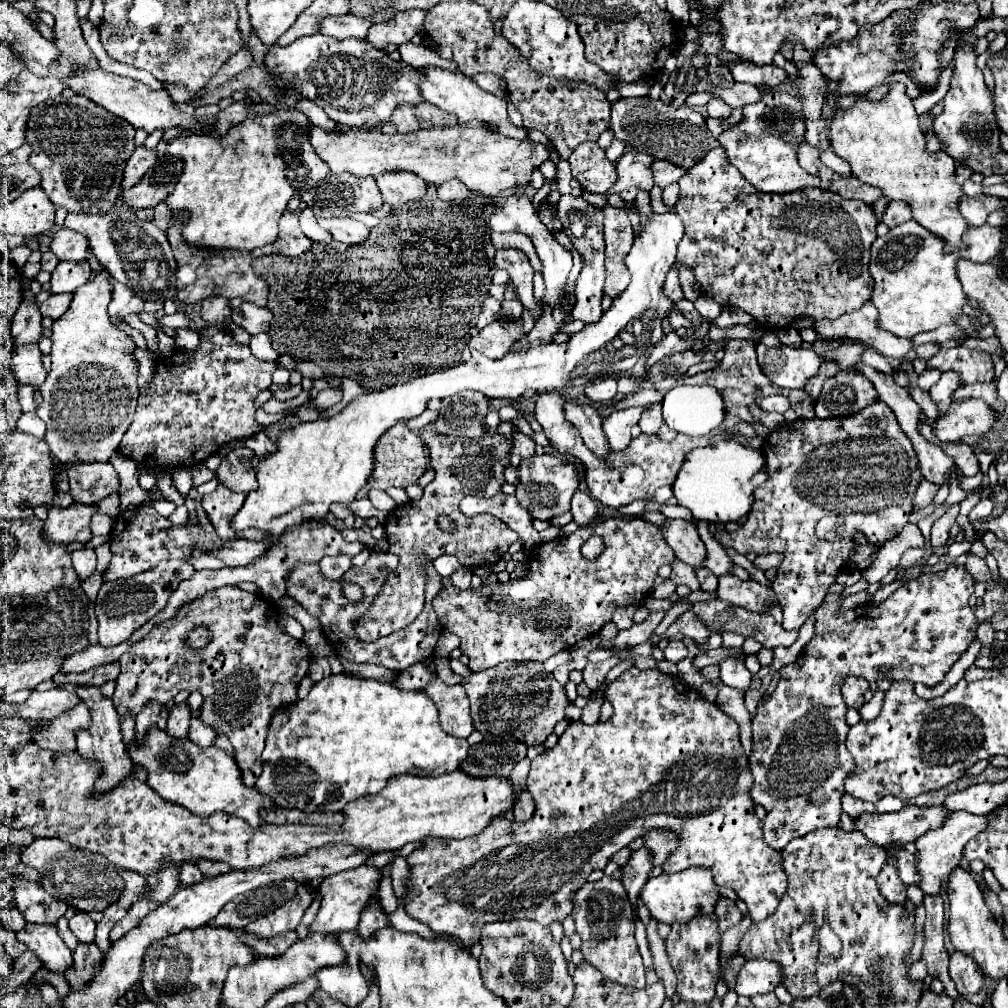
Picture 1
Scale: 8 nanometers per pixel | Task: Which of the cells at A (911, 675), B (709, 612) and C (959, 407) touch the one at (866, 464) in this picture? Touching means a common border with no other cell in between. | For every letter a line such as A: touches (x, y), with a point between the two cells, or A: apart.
A: touches (821, 602)
B: touches (788, 630)
C: apart

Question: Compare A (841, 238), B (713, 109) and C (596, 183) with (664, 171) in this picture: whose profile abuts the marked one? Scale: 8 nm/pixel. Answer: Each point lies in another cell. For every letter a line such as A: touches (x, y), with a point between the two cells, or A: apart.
A: touches (682, 175)
B: apart
C: apart

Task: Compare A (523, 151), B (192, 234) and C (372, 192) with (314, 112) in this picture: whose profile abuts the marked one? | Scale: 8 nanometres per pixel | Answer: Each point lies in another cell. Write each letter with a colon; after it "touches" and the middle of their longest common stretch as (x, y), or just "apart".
A: touches (326, 131)
B: touches (304, 114)
C: apart

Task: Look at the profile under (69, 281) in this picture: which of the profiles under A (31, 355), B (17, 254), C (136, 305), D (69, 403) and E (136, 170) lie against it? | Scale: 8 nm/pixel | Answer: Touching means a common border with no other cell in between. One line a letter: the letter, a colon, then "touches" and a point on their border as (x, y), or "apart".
A: apart
B: apart
C: apart
D: touches (83, 284)
E: apart

